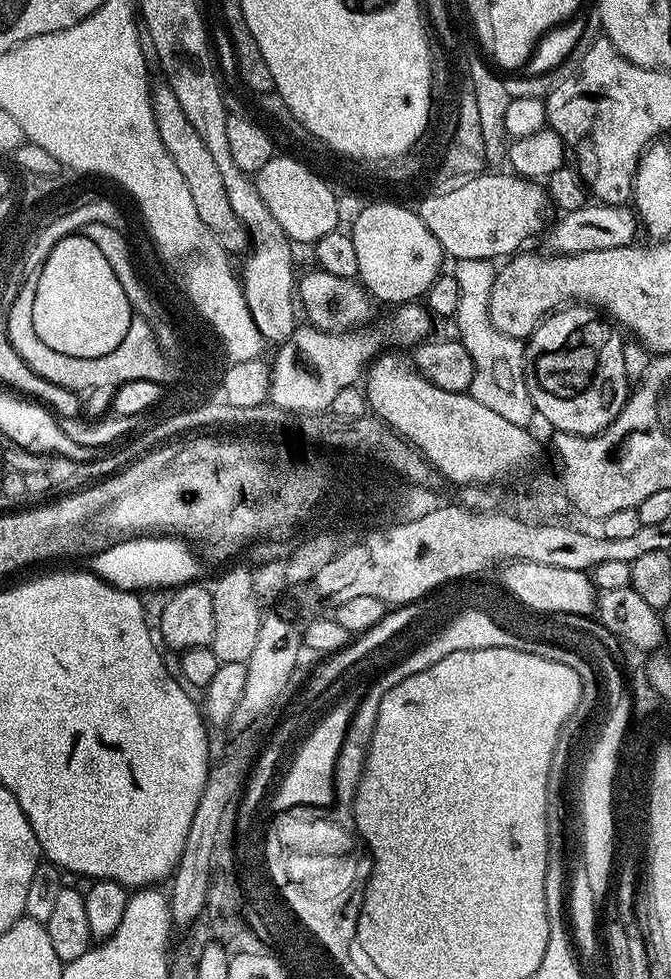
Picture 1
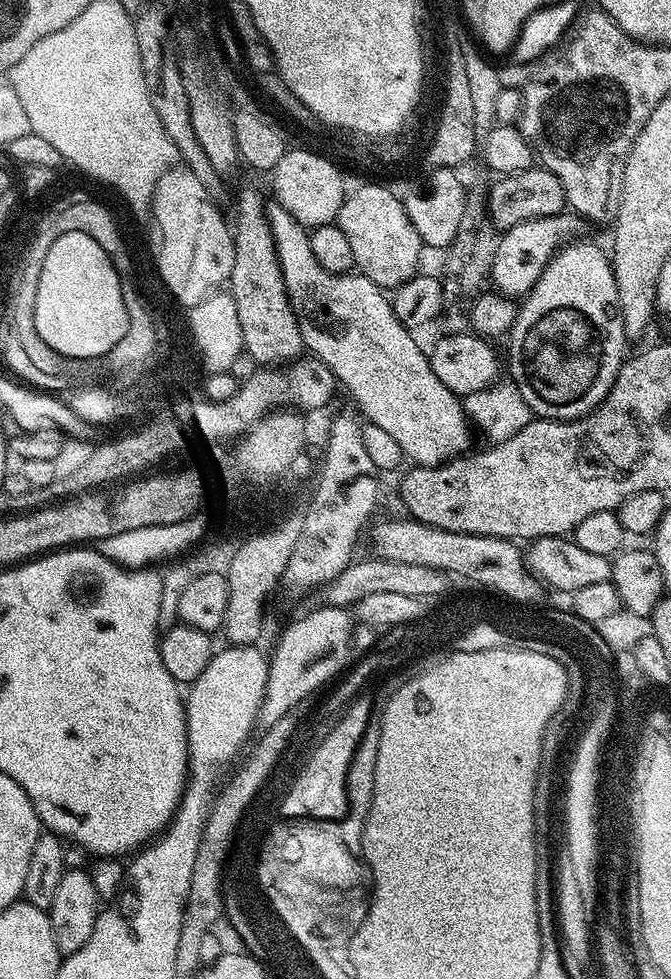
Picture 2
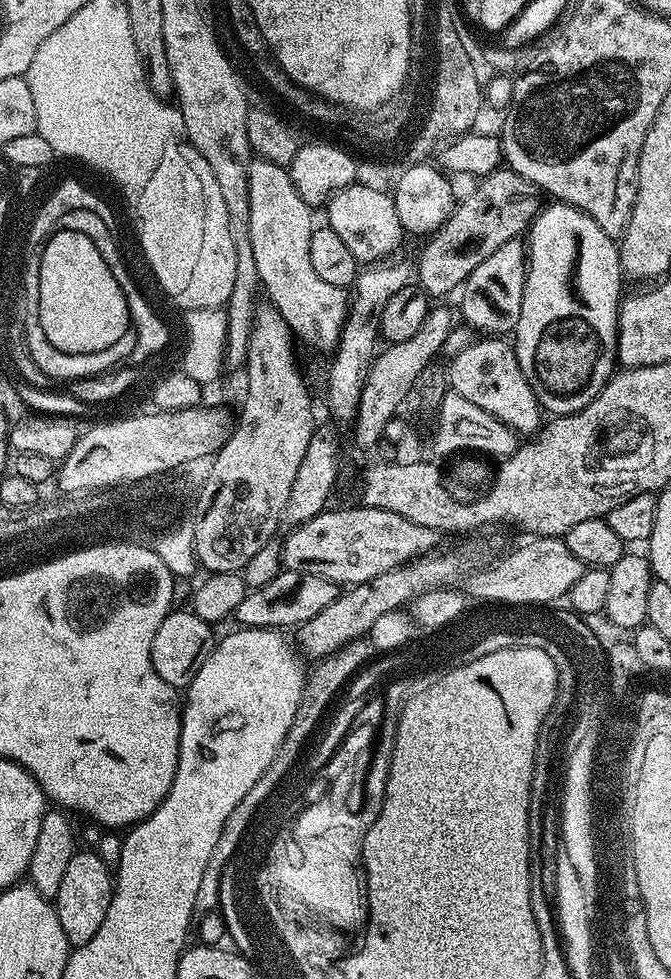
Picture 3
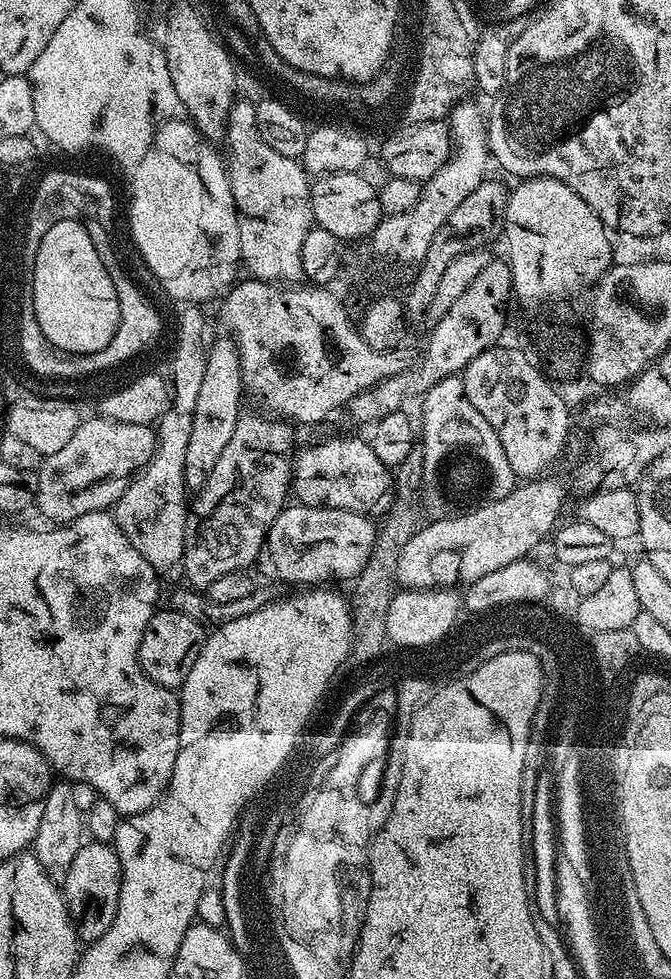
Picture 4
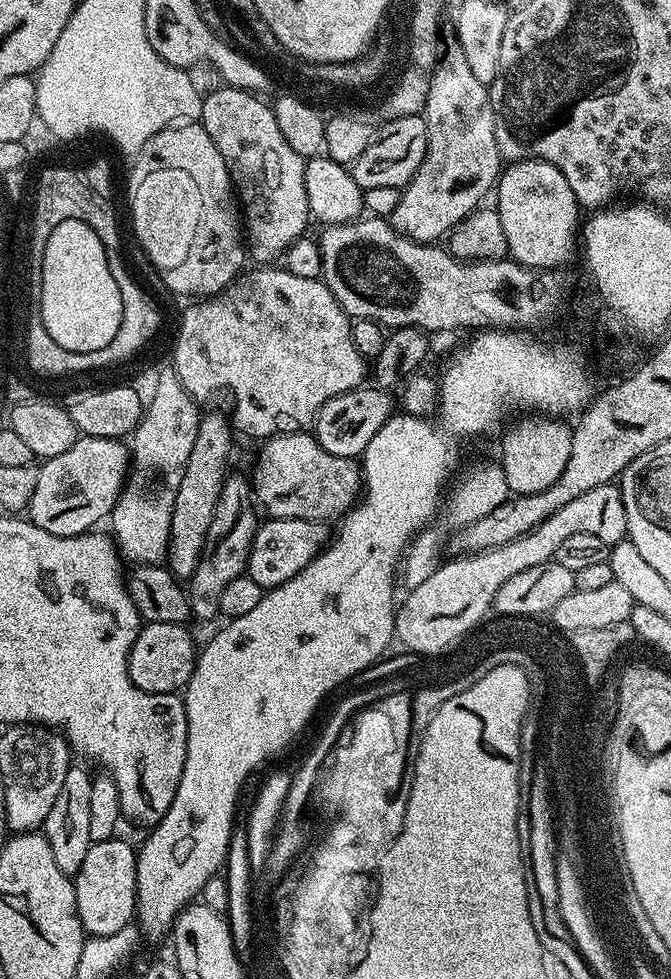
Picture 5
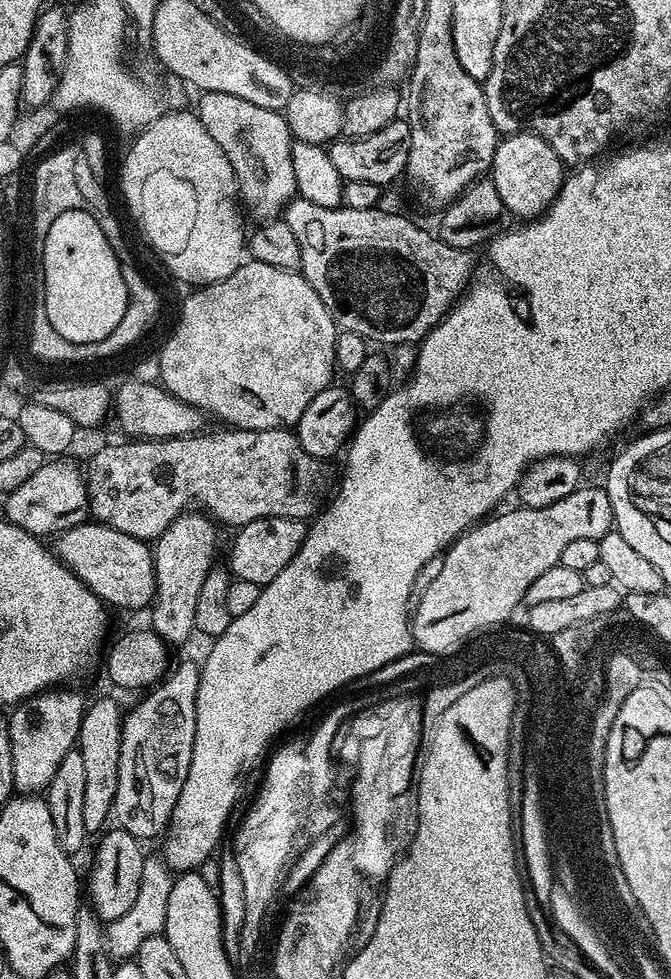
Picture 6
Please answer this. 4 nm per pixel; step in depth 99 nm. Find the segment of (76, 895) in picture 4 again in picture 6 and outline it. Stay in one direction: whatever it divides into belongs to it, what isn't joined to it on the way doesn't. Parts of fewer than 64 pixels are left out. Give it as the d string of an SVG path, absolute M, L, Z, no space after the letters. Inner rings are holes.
M119 826L109 827L100 838L96 857L92 860L92 873L89 874L88 880L86 876L86 896L87 899L88 896L92 899L90 907L96 917L102 922L109 922L121 918L122 914L134 905L139 883L142 882L142 862L146 852L145 849L140 849L143 848L141 841Z

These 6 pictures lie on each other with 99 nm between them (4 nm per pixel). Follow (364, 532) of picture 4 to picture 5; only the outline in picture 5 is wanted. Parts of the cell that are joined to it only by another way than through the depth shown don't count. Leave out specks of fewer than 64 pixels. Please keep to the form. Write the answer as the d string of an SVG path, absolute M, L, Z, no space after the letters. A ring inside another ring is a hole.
M268 518L265 521L265 524L263 521L257 527L256 537L252 539L252 549L248 551L246 575L254 578L254 582L258 582L260 588L267 590L277 588L282 582L294 579L319 552L323 552L330 540L330 528L327 523L318 520L295 520L294 518L274 520Z

